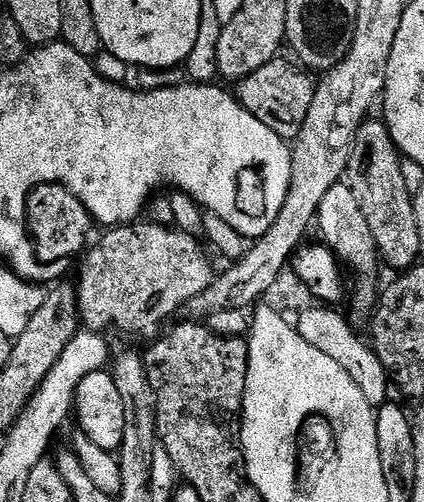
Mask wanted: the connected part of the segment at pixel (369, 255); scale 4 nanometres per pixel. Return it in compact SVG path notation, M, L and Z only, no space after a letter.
M341 182L330 190L326 190L326 196L316 211L315 227L320 227L320 236L323 243L336 255L337 261L345 269L352 268L356 276L356 289L351 289L352 308L358 315L364 318L371 317L378 299L378 287L376 288L376 264L378 265L378 253L374 236L370 234L370 226L366 223L366 214L358 210L358 201L348 189L347 183Z

